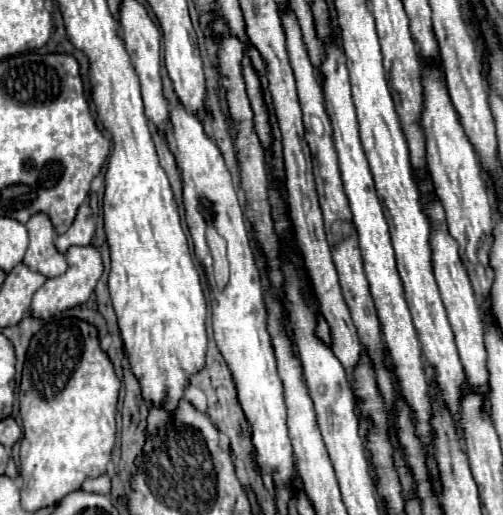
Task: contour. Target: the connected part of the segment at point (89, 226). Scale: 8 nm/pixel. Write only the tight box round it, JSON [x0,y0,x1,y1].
[55,204,95,254]

